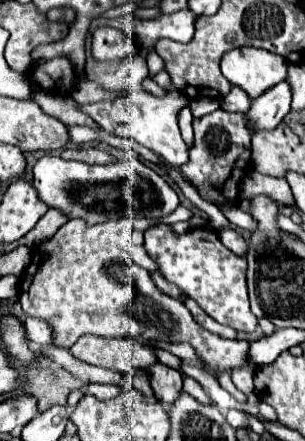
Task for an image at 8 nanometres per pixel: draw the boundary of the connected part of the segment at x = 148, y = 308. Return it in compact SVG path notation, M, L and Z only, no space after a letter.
M81 218L69 220L65 226L57 230L53 238L41 244L41 250L33 252L33 262L21 276L19 304L23 306L23 312L27 316L47 320L55 328L55 344L61 348L71 348L73 342L85 334L95 334L103 338L131 336L137 340L153 338L153 340L165 340L165 342L189 342L197 350L201 362L205 364L205 370L209 370L213 376L225 370L239 368L239 366L255 368L253 364L247 362L249 342L227 340L201 328L179 298L171 298L163 294L151 280L151 274L129 260L127 244L133 230L135 228L129 218L119 218L115 222L103 222L95 226L89 226Z

